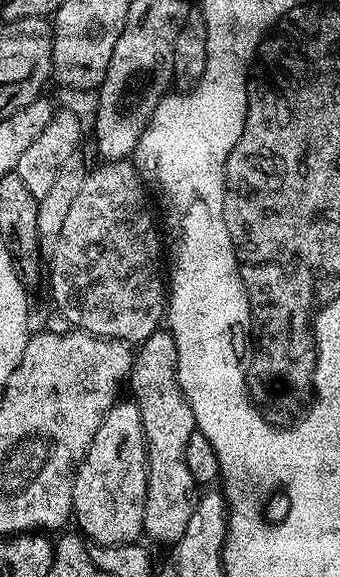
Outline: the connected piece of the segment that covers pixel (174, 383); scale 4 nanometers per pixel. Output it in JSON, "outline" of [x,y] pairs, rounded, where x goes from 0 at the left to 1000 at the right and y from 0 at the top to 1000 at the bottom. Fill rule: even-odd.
{"outline":[[[491,568],[459,570],[426,591],[409,593],[388,622],[385,667],[385,686],[418,719],[435,783],[424,924],[506,948],[535,934],[535,927],[547,927],[559,893],[571,893],[582,867],[576,832],[547,809],[547,766],[559,763],[559,754],[571,754],[582,745],[571,712],[529,676],[524,601]]]}

